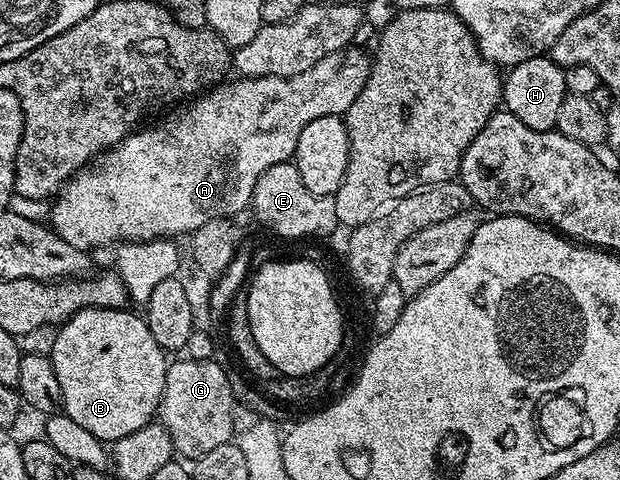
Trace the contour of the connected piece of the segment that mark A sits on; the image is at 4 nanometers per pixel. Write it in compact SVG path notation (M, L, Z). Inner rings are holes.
M362 48L337 50L328 56L324 56L324 60L312 64L312 68L308 68L308 72L297 74L291 78L281 78L280 76L264 76L263 78L239 77L237 79L238 82L226 80L221 84L215 85L213 88L207 89L205 92L197 95L193 100L182 104L187 104L187 106L179 105L177 109L170 112L175 112L175 114L168 115L166 122L160 123L159 126L150 126L147 130L139 129L137 132L129 134L123 142L119 142L116 146L109 147L107 154L97 164L79 170L78 173L66 183L64 189L57 195L56 201L51 205L48 219L49 225L61 238L68 240L68 244L72 244L74 248L94 252L97 246L108 246L108 248L110 248L115 244L124 242L173 239L176 236L174 234L189 236L193 234L195 230L199 230L204 224L208 224L213 218L221 218L226 215L238 216L238 213L240 213L245 206L247 209L247 207L251 205L254 197L254 189L256 188L256 180L260 180L260 176L264 176L264 172L268 172L268 168L272 168L272 164L289 162L293 159L294 153L296 152L296 144L300 140L300 132L304 132L304 124L308 124L312 120L320 120L320 116L328 116L329 114L342 116L345 115L348 108L352 108L356 96L360 96L360 92L364 88L364 84L370 75L372 58L369 53L366 53L367 51Z

